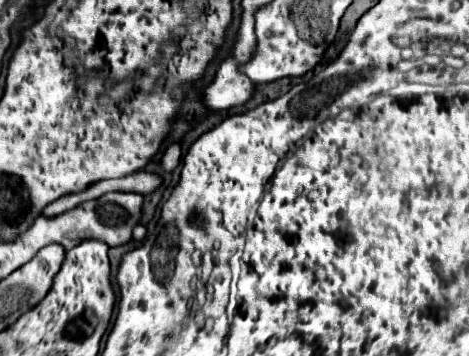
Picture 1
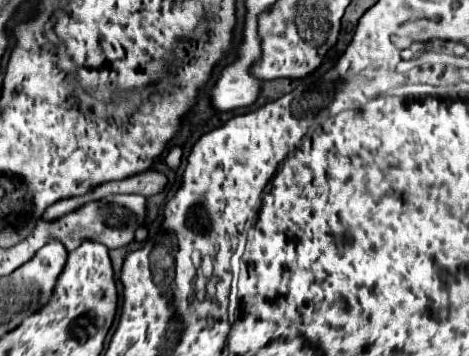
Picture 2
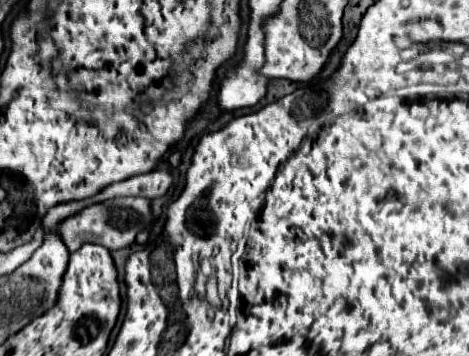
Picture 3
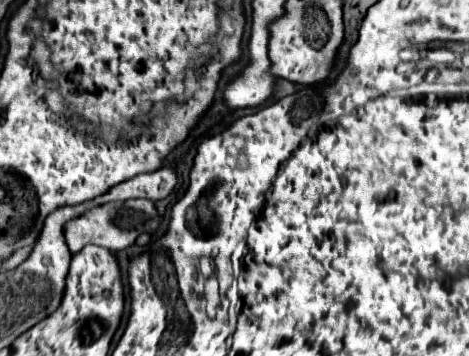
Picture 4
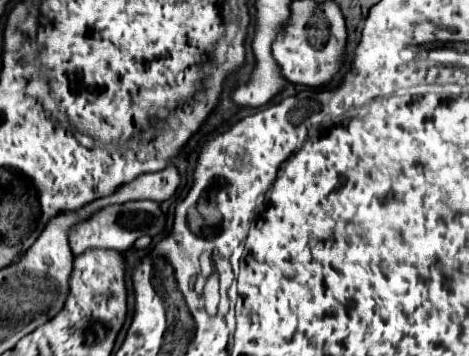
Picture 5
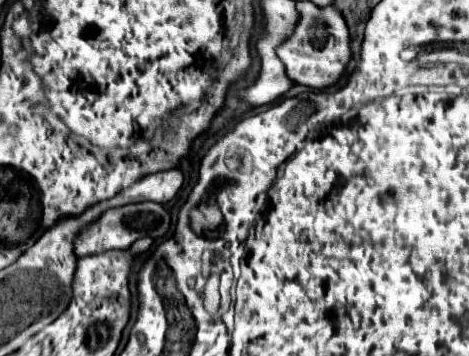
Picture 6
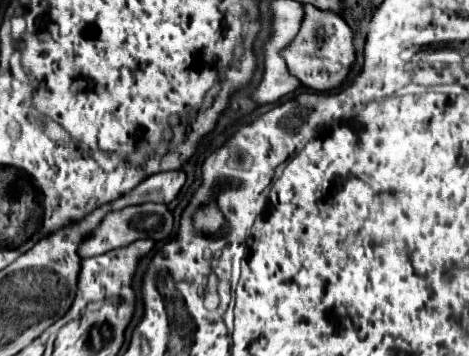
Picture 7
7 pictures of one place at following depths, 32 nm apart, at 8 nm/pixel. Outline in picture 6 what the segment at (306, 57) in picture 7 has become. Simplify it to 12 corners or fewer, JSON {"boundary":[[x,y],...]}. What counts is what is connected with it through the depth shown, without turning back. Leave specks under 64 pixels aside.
{"boundary":[[300,2],[278,48],[294,82],[334,86],[352,58],[334,6]]}

